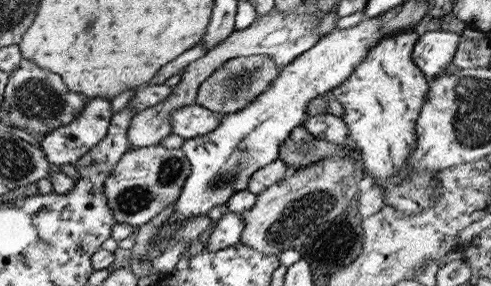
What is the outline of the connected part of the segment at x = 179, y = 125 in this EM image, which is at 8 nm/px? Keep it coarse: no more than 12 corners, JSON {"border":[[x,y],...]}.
{"border":[[197,104],[174,109],[172,134],[185,141],[217,129],[222,114]]}

